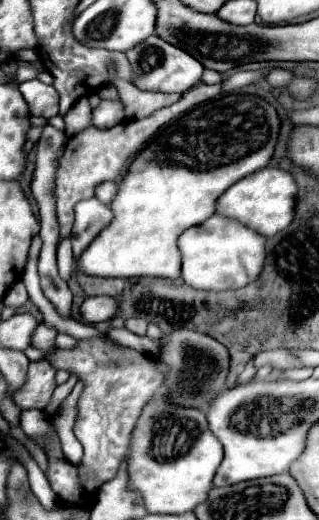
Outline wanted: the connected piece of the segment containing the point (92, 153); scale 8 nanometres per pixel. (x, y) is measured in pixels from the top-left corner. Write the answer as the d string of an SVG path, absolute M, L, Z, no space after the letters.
M199 83L193 89L189 89L187 93L183 93L183 97L177 103L173 103L169 107L163 107L163 109L151 113L149 117L129 119L129 121L123 121L123 123L119 123L119 125L111 127L111 129L87 127L85 131L71 137L67 141L65 155L61 157L61 165L57 169L57 179L55 179L57 219L59 219L59 225L61 225L61 237L71 233L75 203L79 203L83 199L91 199L95 185L99 185L103 181L119 181L121 175L125 175L125 171L127 171L127 167L131 163L129 159L133 159L133 155L137 155L137 151L141 151L141 147L145 147L145 143L157 133L159 127L163 127L171 119L177 119L177 115L183 115L185 111L193 109L195 105L215 99L221 93L223 93L221 83L219 85Z

